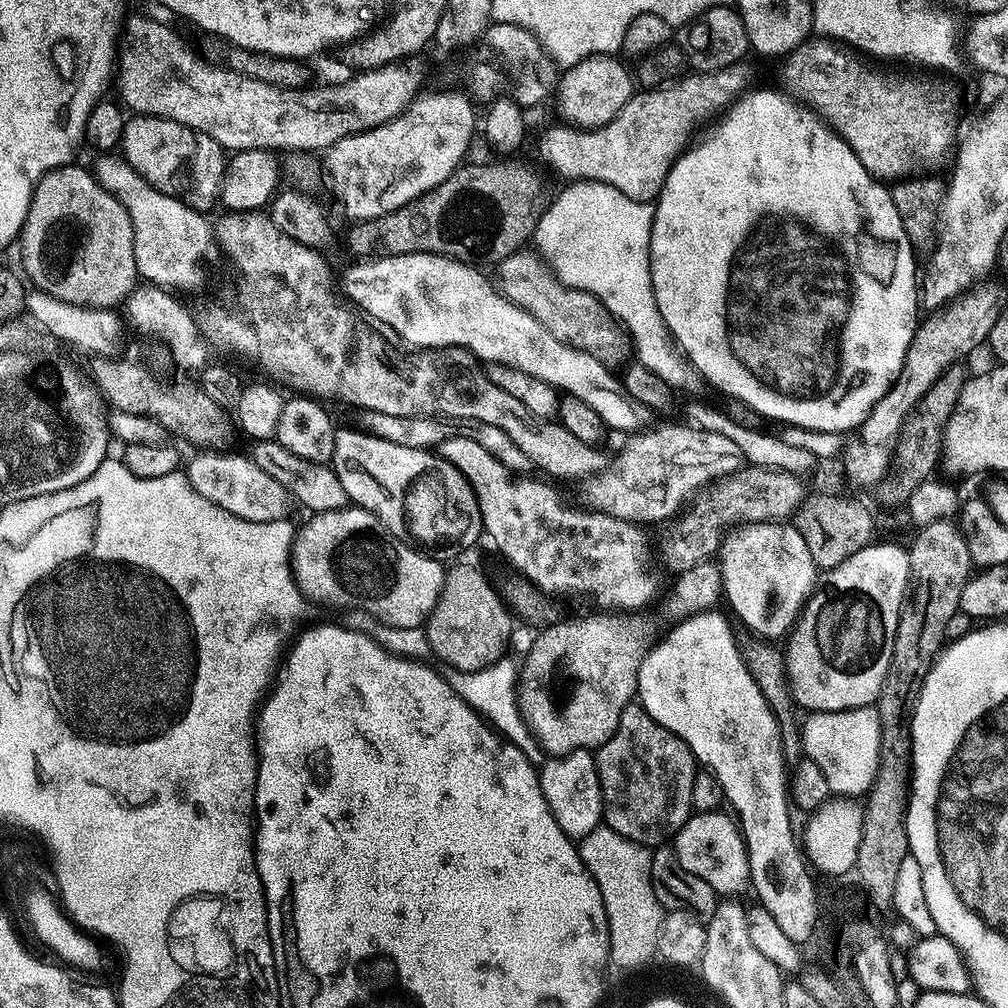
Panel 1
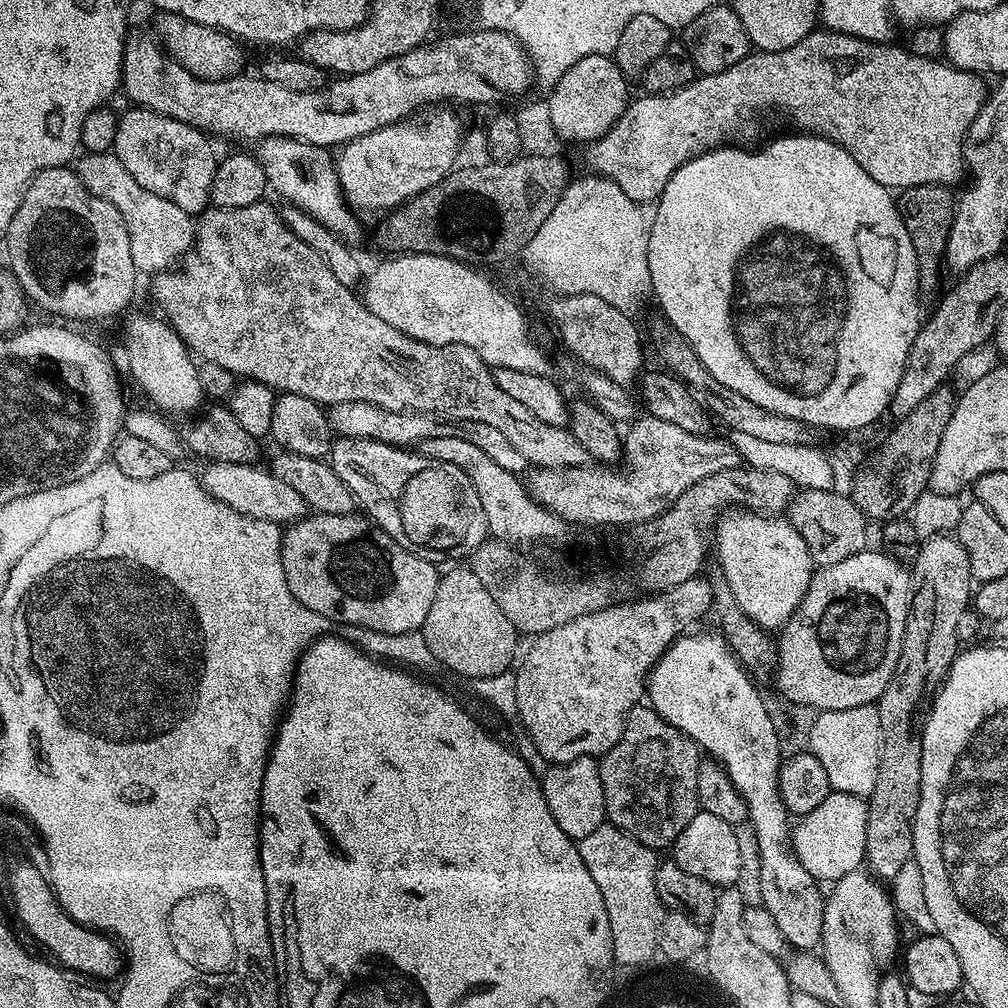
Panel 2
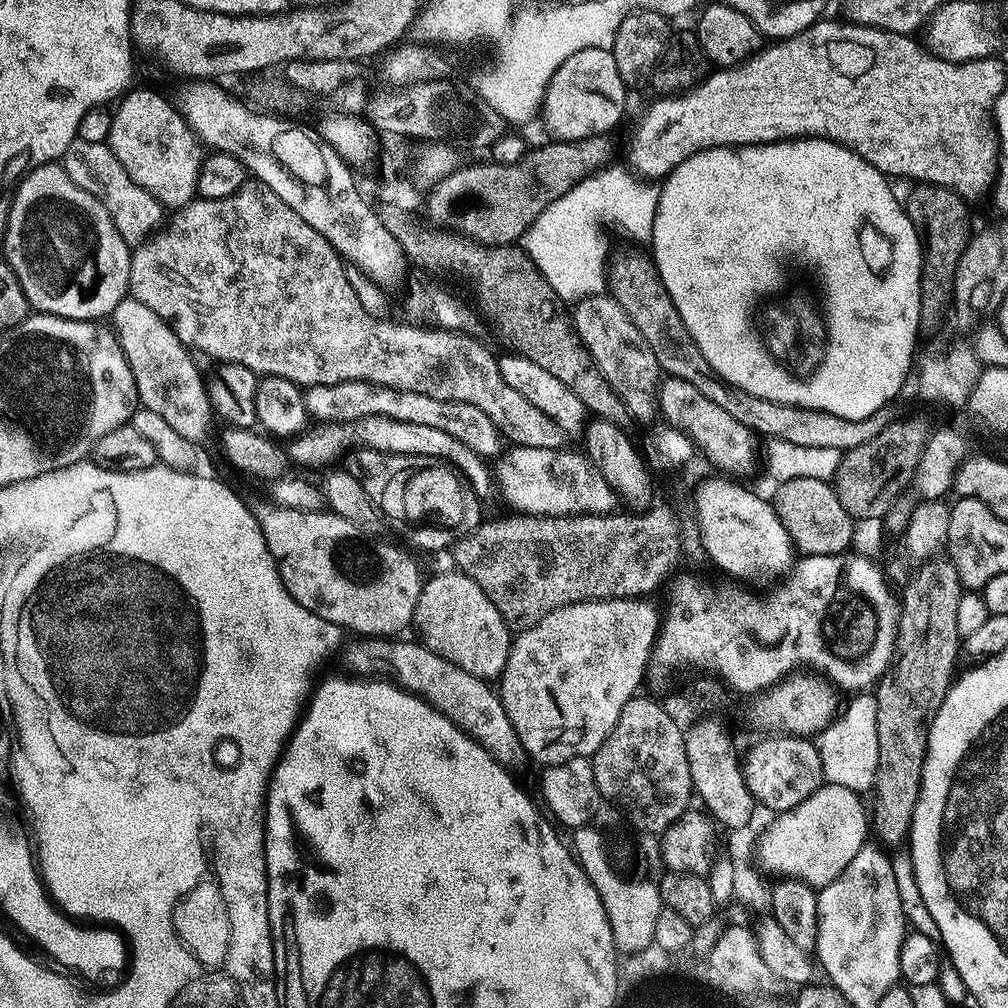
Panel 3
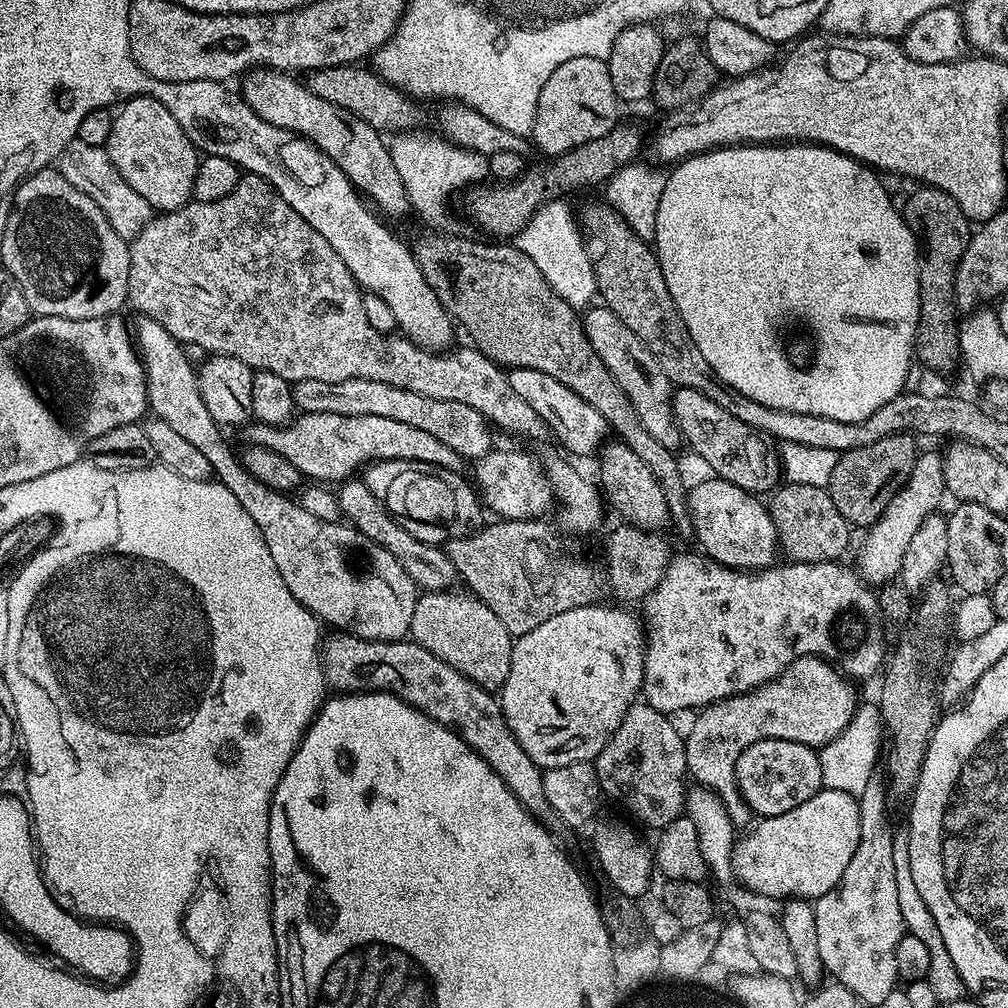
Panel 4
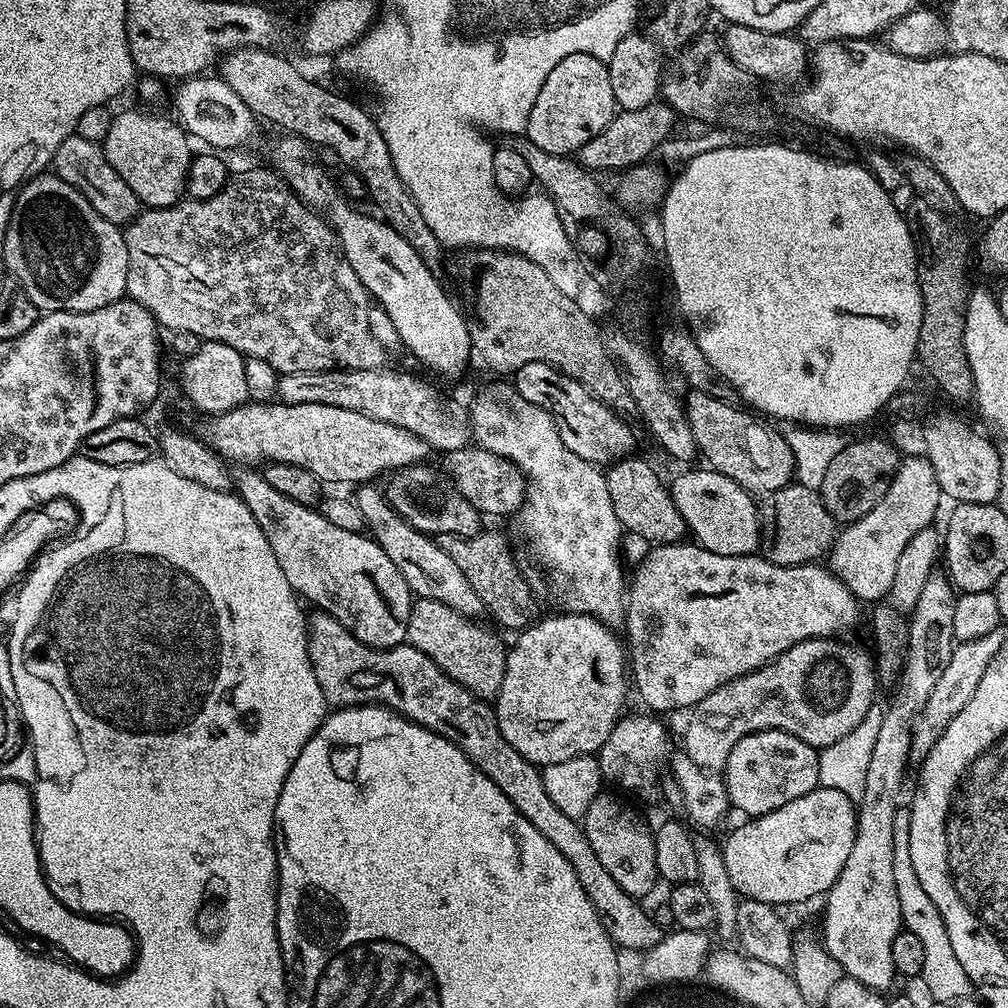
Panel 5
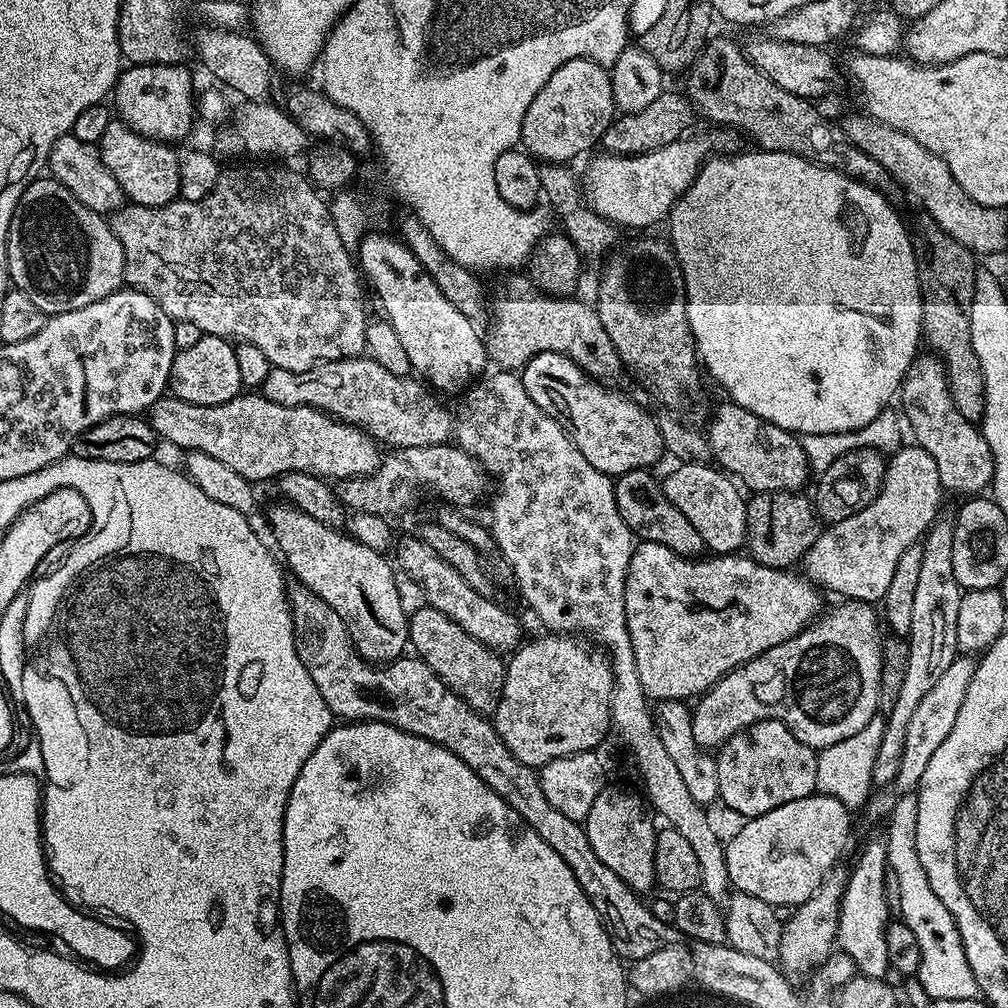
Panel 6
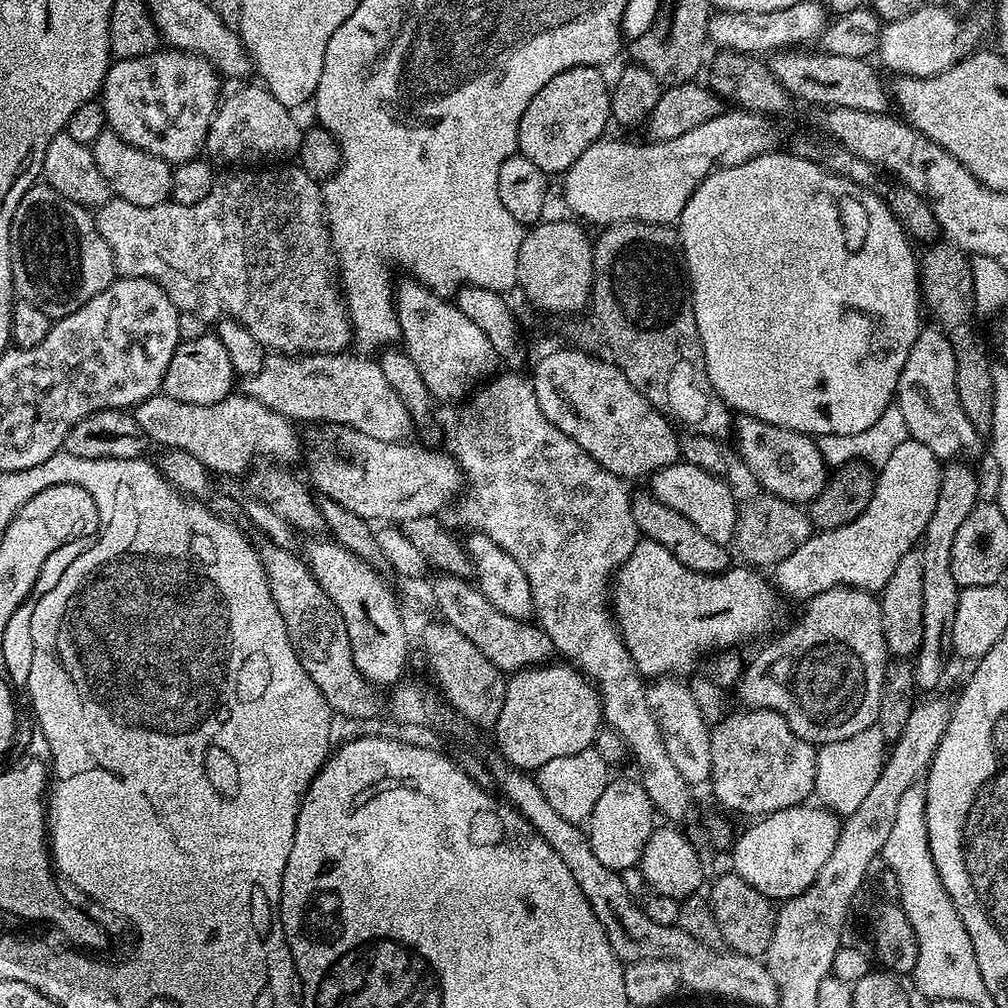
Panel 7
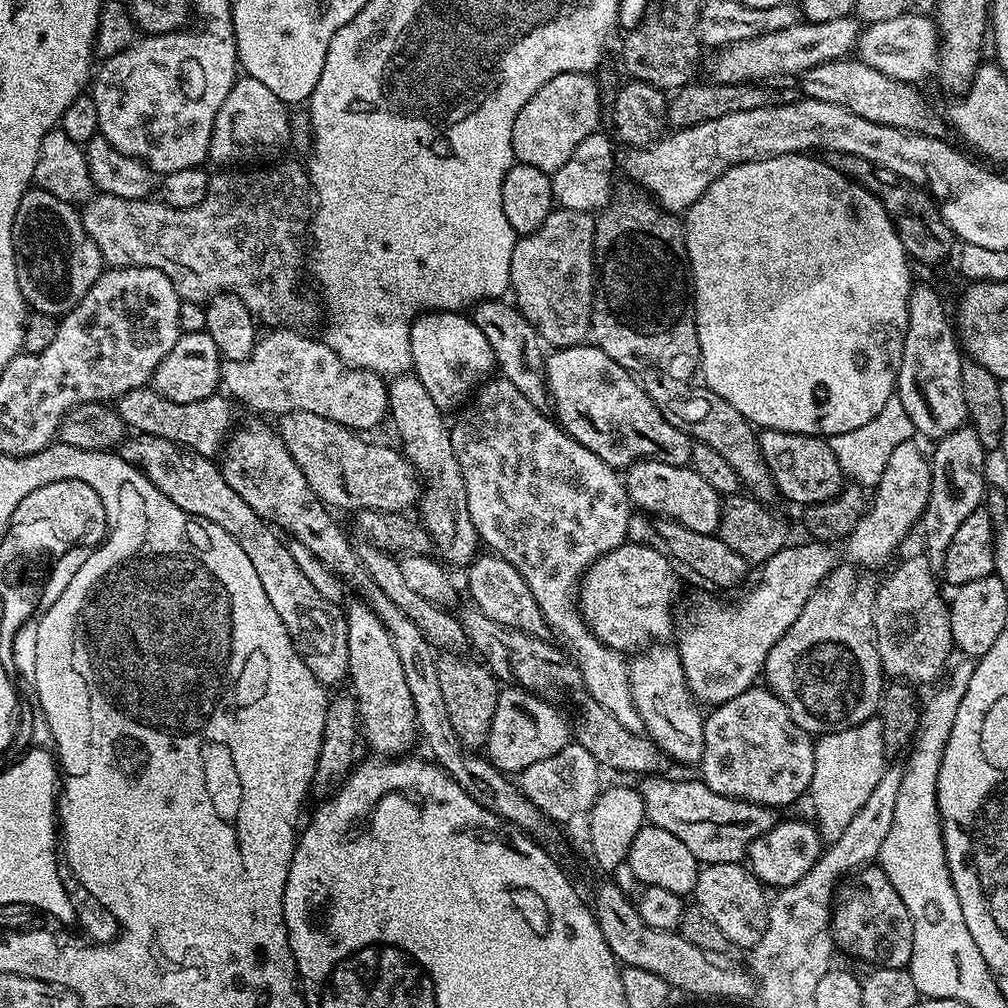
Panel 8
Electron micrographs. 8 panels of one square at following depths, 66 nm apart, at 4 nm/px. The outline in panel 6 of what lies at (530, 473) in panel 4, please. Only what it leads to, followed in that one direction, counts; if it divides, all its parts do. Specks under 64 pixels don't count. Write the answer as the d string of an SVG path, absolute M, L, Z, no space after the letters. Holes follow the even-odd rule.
M455 443L398 448L392 455L396 456L383 457L380 468L372 476L358 476L354 480L343 481L342 500L349 509L388 518L391 517L391 512L400 512L403 508L410 507L419 498L420 492L427 488L434 495L441 496L447 505L460 510L468 510L464 508L478 503L484 495L489 495L488 471Z

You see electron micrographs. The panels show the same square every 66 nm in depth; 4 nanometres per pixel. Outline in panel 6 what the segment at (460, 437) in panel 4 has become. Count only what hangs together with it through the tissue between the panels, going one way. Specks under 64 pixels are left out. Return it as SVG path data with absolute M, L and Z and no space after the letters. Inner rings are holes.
M370 358L331 360L325 364L316 364L310 370L301 372L273 368L266 378L262 394L266 398L270 398L270 402L278 402L282 406L310 406L328 412L337 420L343 420L345 424L352 424L355 428L364 429L383 445L392 444L393 449L446 444L454 436L453 413L449 409L447 412L435 400L436 396L419 379L390 374L390 370L386 370L386 366L378 366L378 362L374 362Z

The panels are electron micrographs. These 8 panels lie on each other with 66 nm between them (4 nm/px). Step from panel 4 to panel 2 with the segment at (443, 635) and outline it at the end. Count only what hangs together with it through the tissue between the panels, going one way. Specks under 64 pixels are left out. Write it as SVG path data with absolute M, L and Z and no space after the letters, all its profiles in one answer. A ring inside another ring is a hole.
M468 566L452 568L445 576L443 573L439 577L434 600L430 602L430 610L424 619L422 633L433 661L452 672L457 672L460 676L465 676L468 682L503 673L512 660L512 651L515 650L518 639L516 627L512 625L510 618L506 618L506 614L498 610L498 602L490 598L490 590L482 586L478 574L474 574Z

